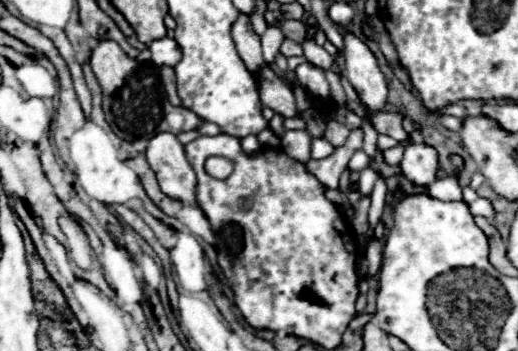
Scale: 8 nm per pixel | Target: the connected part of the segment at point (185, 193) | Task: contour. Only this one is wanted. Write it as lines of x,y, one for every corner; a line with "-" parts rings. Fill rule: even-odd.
157,133
149,139
147,161
157,175
161,191
177,201
197,205
195,171
185,157
183,143
173,133

